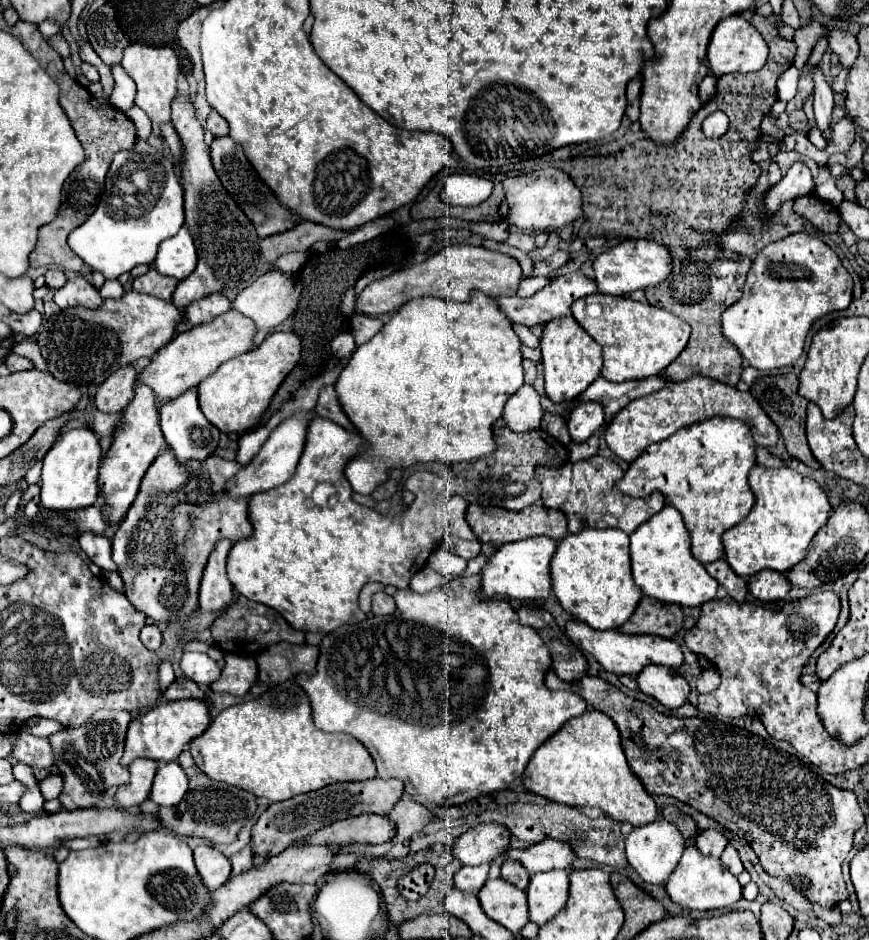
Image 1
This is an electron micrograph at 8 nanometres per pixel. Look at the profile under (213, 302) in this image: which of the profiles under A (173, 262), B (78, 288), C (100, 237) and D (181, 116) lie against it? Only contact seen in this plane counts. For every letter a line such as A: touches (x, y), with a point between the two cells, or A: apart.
A: apart
B: apart
C: apart
D: touches (201, 298)

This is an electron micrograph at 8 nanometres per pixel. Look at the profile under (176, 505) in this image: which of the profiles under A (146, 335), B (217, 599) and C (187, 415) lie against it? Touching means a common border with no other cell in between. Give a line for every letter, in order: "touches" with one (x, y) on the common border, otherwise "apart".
A: apart
B: touches (205, 566)
C: touches (189, 460)

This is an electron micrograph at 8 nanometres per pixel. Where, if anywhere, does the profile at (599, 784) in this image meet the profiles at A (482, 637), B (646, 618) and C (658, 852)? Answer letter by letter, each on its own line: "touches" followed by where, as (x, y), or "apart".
A: touches (547, 738)
B: apart
C: touches (647, 823)

